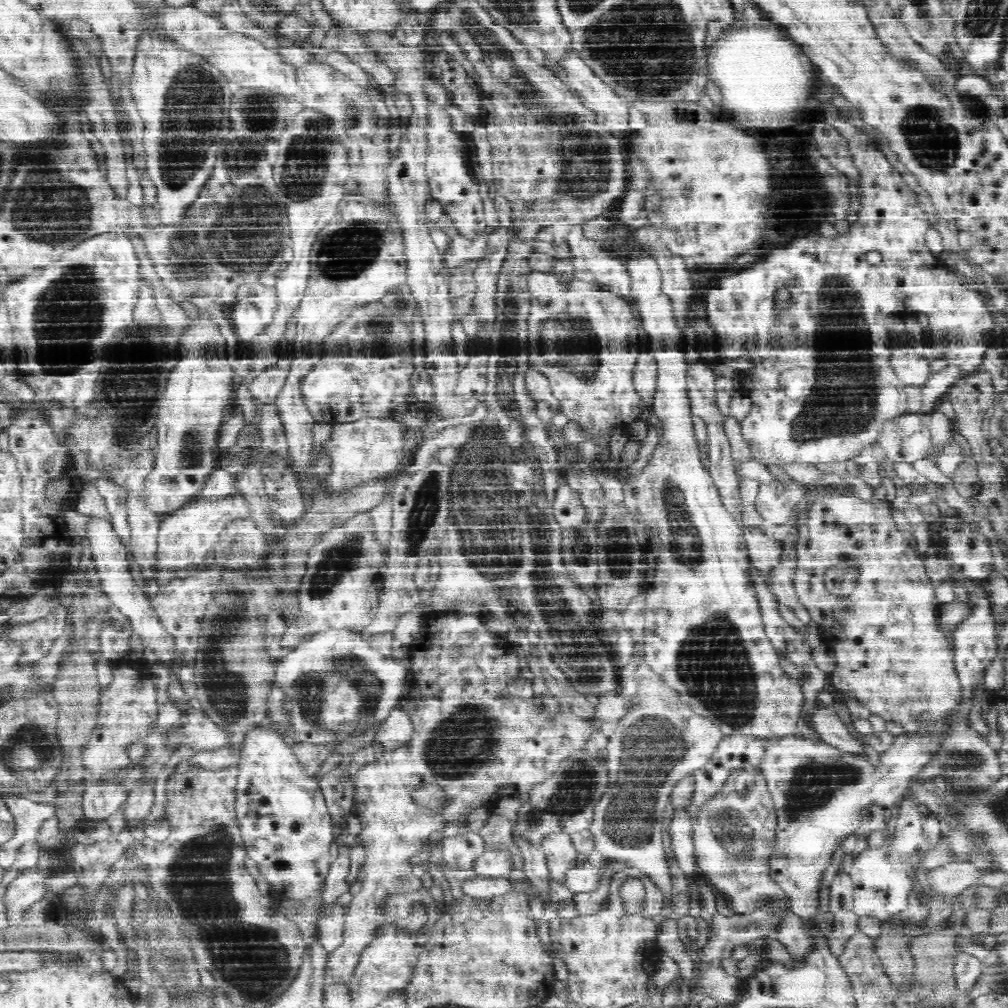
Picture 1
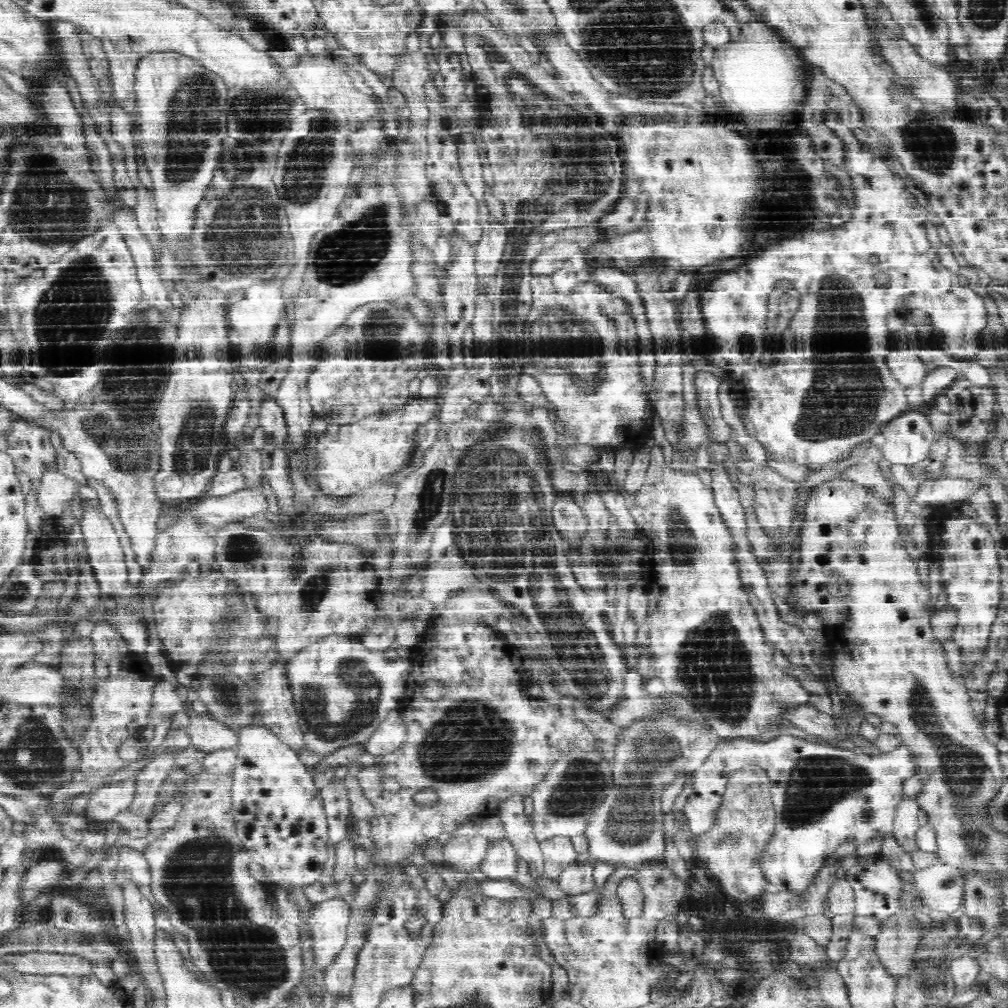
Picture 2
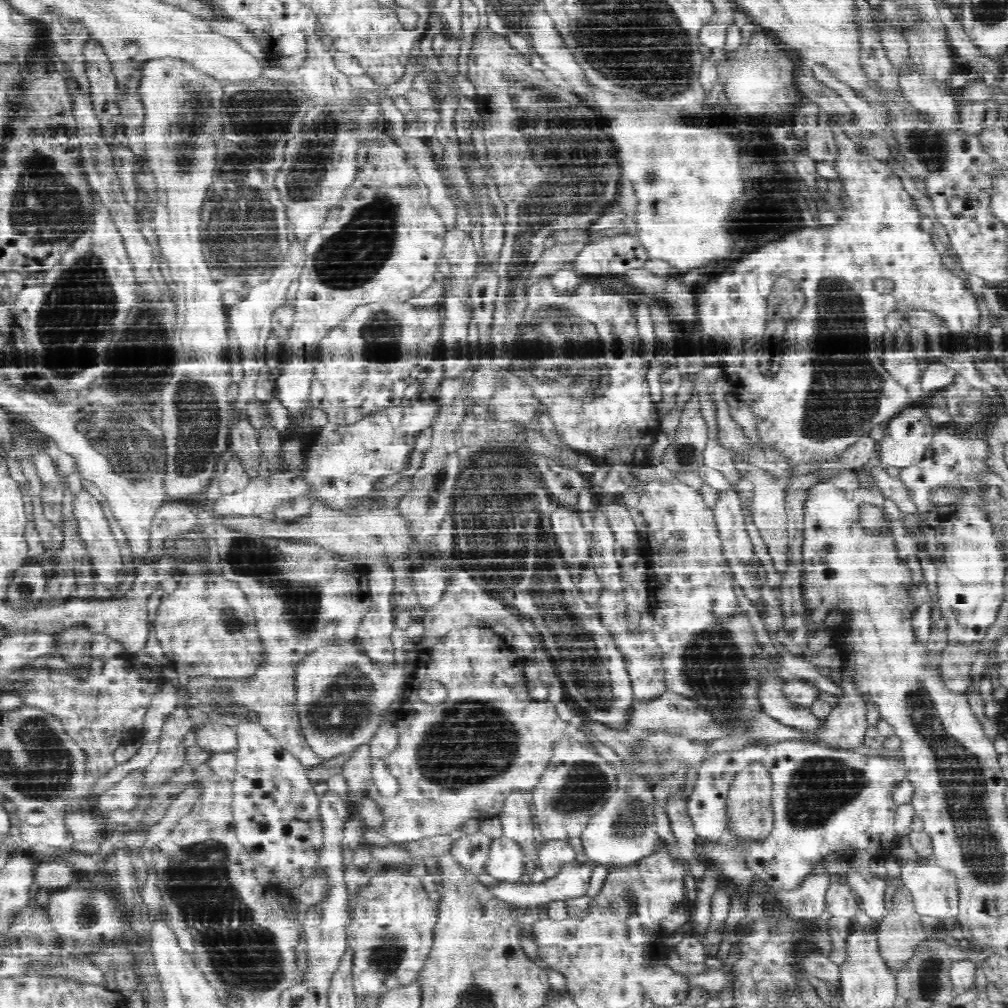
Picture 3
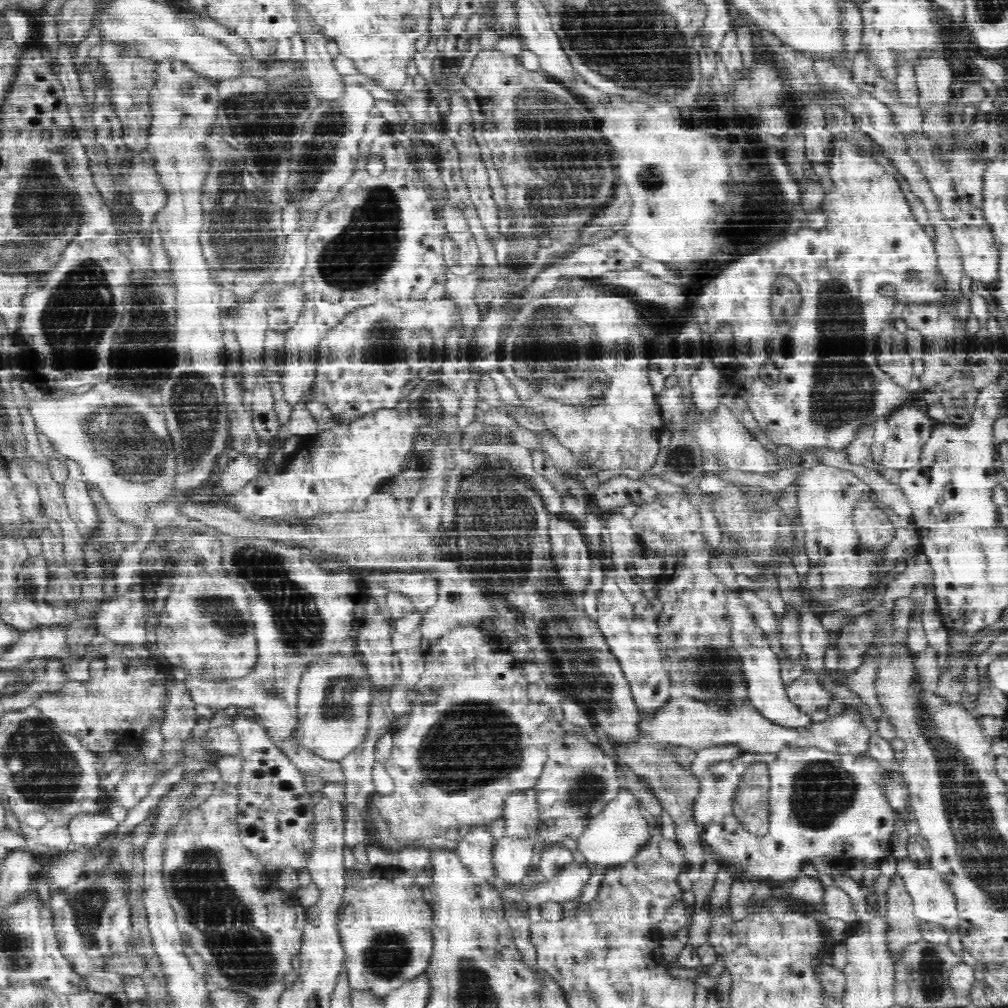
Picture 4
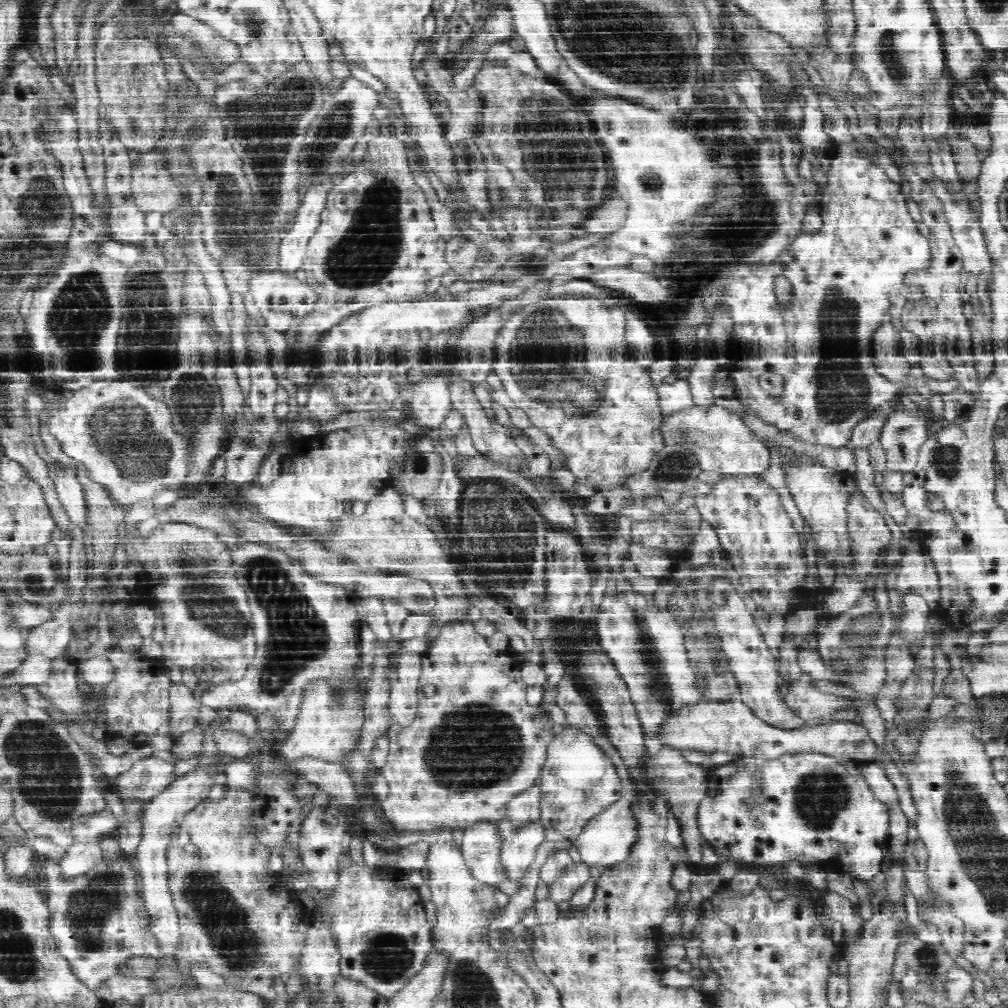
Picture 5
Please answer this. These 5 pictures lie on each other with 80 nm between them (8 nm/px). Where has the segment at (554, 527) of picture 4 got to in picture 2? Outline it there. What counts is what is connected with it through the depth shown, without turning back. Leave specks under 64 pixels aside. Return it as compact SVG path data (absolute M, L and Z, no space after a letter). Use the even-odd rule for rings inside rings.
M559 492L554 501L554 522L560 532L564 532L566 540L576 540L586 532L586 518L578 502L572 498L570 492Z

